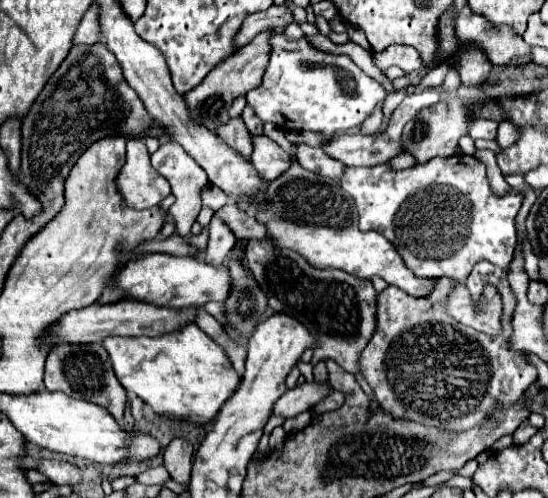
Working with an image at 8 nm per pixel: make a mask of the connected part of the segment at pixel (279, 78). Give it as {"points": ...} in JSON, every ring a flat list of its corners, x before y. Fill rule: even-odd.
{"points":[[303,36,299,40,287,40,287,38,273,40,273,52,265,68,263,82,251,92,247,92,245,100,247,100,247,106,253,108,255,116,263,124,271,122,283,130,321,130,325,134,335,134,339,130,359,126,373,112,375,104,385,98,385,94,387,92,383,90,383,86,375,78,367,76,349,56,345,54,335,56,335,54,323,52,315,48,307,40,307,36]]}

